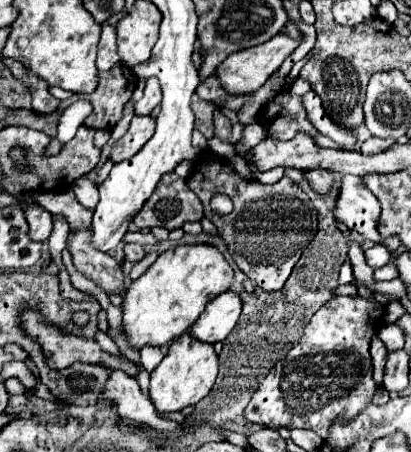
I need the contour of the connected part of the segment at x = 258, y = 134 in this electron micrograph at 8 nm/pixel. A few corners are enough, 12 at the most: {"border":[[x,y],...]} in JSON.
{"border":[[260,122],[248,124],[242,136],[242,148],[236,152],[242,156],[264,140]]}

